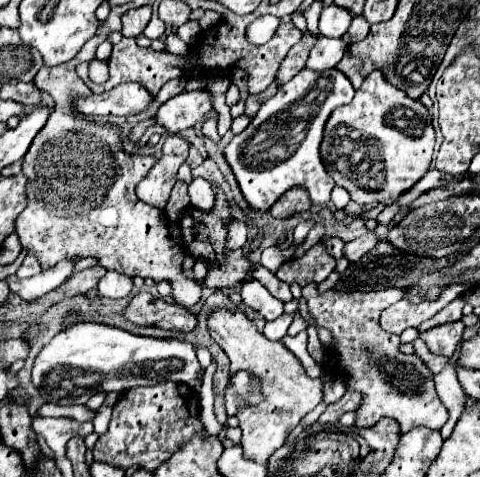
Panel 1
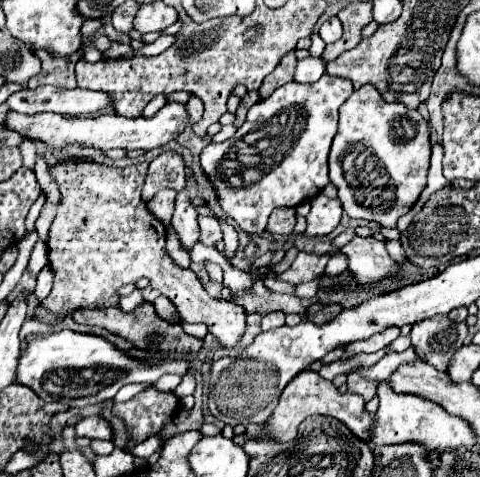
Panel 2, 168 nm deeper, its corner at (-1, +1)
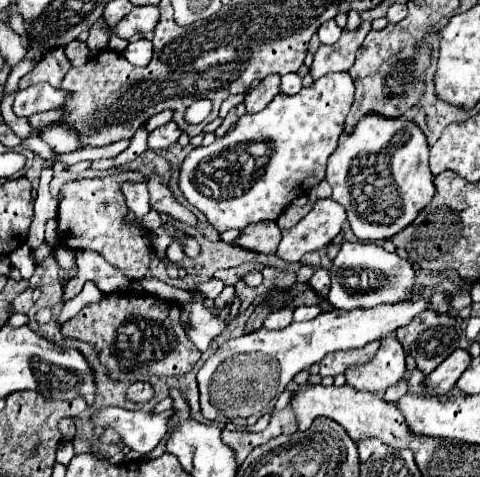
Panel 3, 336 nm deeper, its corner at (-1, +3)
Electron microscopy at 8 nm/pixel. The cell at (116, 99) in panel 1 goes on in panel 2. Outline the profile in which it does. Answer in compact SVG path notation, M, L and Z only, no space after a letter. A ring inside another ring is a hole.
M39 86L35 90L23 88L7 98L11 110L21 114L41 114L55 112L63 116L83 116L111 106L105 92L93 92L85 88L59 88L59 86Z

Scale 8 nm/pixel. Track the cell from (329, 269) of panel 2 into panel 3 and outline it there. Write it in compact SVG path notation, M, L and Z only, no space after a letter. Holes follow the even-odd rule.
M319 268L319 270L311 276L309 284L311 284L311 288L317 290L321 296L327 296L327 290L331 288L331 274L329 274L329 270L327 270L327 268Z

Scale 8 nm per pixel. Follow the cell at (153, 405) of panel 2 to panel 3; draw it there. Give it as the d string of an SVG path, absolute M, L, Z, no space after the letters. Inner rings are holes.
M133 382L127 388L127 400L139 402L139 404L145 404L145 402L153 400L153 386L149 382Z

